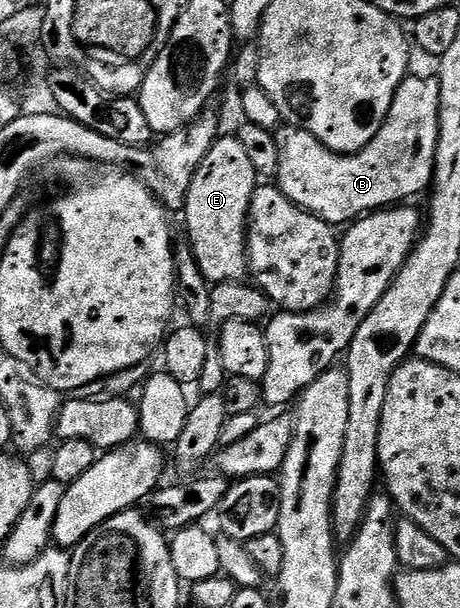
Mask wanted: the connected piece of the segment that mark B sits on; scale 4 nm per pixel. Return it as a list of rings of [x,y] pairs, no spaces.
[[[409,75],[405,77],[404,82],[398,87],[398,91],[394,95],[394,103],[390,107],[390,111],[386,115],[386,119],[382,123],[382,127],[378,131],[378,135],[374,135],[374,139],[362,151],[357,153],[338,153],[330,151],[318,139],[314,139],[314,135],[310,135],[310,131],[302,131],[296,125],[287,123],[281,124],[280,128],[275,130],[276,142],[278,143],[278,171],[274,178],[275,184],[281,189],[289,199],[291,199],[298,207],[302,207],[307,213],[314,214],[318,219],[322,219],[328,225],[333,227],[344,227],[349,223],[382,209],[395,206],[397,203],[404,203],[407,197],[416,197],[420,192],[427,190],[432,183],[432,172],[434,171],[434,163],[436,162],[436,148],[438,147],[438,131],[440,130],[440,83],[435,76],[432,77],[415,77]]]

